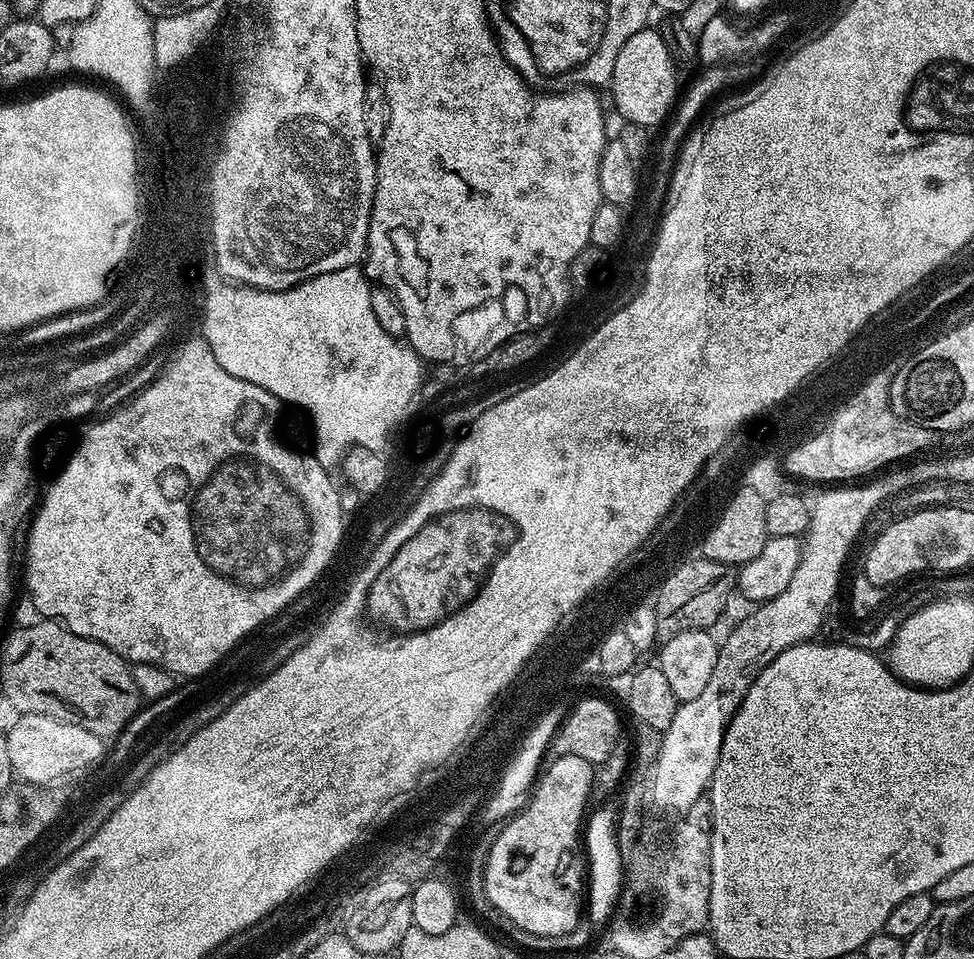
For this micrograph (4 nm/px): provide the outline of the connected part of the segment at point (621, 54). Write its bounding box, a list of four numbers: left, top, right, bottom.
[610,26,678,130]

